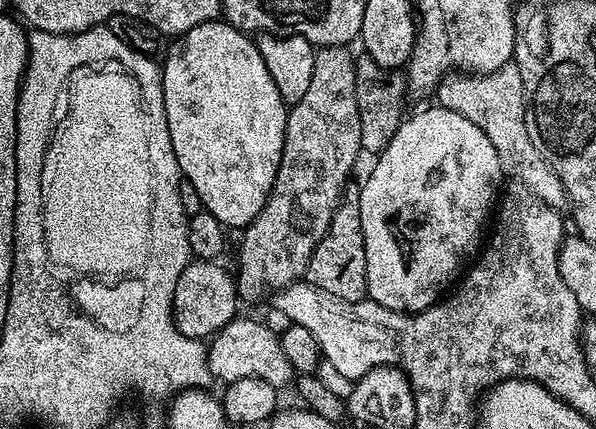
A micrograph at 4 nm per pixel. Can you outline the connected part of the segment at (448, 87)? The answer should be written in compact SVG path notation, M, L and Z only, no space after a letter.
M506 63L493 72L453 75L435 89L435 96L435 103L439 107L462 114L462 118L474 122L474 126L478 126L478 130L490 138L490 146L494 146L494 154L498 154L498 162L505 177L512 176L508 178L524 184L551 208L564 210L569 207L568 192L562 178L558 178L547 155L534 139L528 96L524 93L522 74L516 63Z

